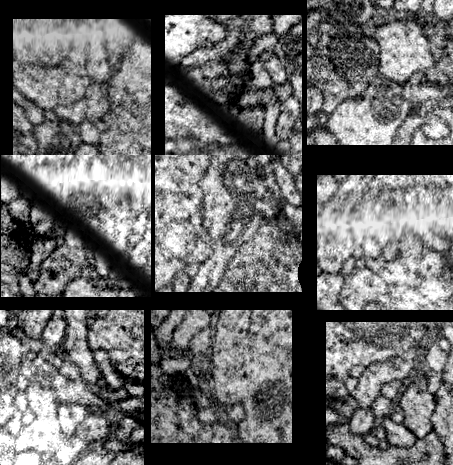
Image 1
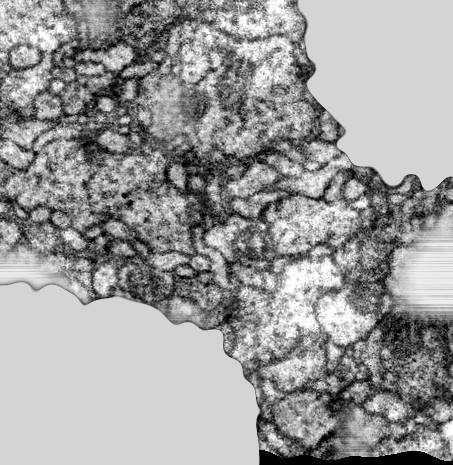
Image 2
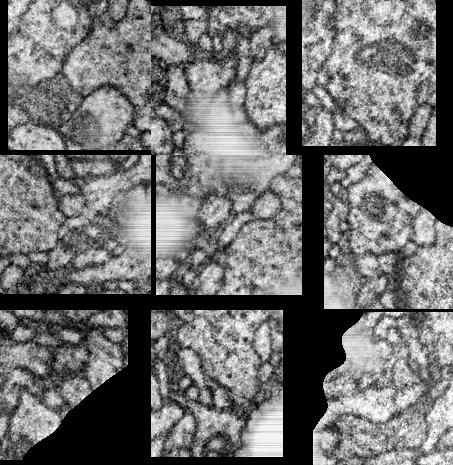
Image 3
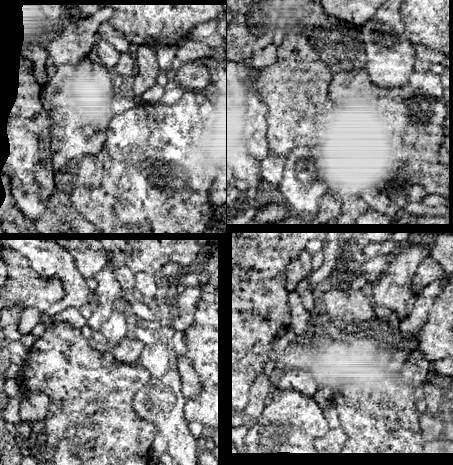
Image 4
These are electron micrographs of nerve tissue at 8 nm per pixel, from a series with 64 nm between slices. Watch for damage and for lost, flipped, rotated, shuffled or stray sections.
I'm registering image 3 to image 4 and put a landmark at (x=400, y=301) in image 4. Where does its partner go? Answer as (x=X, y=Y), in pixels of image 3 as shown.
(x=214, y=82)

